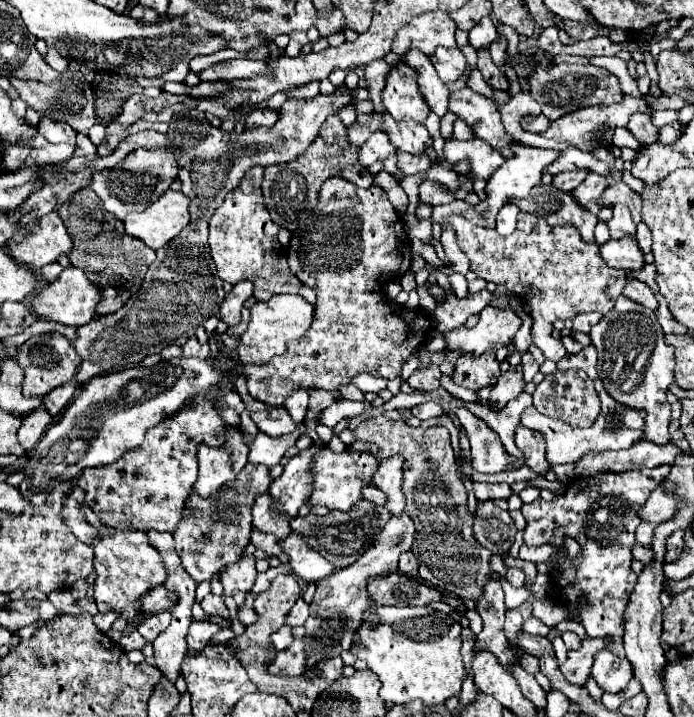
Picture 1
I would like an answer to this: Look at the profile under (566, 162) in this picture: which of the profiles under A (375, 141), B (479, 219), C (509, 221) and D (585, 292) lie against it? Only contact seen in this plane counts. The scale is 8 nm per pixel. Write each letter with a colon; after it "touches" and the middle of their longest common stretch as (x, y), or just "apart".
A: apart
B: touches (552, 162)
C: apart
D: apart

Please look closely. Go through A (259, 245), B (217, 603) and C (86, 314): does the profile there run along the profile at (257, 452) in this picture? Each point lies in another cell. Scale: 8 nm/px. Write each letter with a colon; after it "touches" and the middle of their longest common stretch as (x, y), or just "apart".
A: apart
B: apart
C: apart

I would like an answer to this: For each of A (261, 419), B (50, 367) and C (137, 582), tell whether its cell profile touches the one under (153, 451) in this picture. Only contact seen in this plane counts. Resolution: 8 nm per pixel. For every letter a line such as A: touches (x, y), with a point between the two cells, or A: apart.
A: apart
B: apart
C: touches (127, 528)

